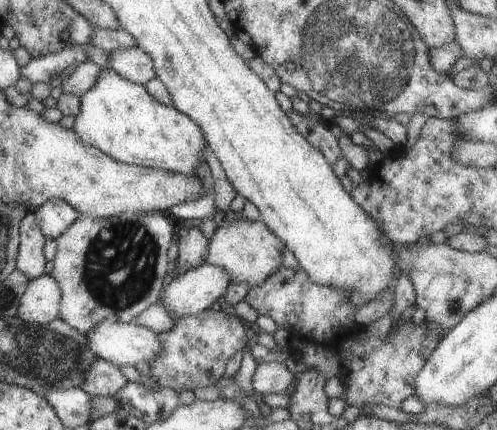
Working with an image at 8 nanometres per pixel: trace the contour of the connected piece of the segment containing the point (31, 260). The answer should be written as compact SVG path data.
M27 211L20 223L20 247L16 256L16 268L30 280L45 274L45 235L41 231L36 214Z

